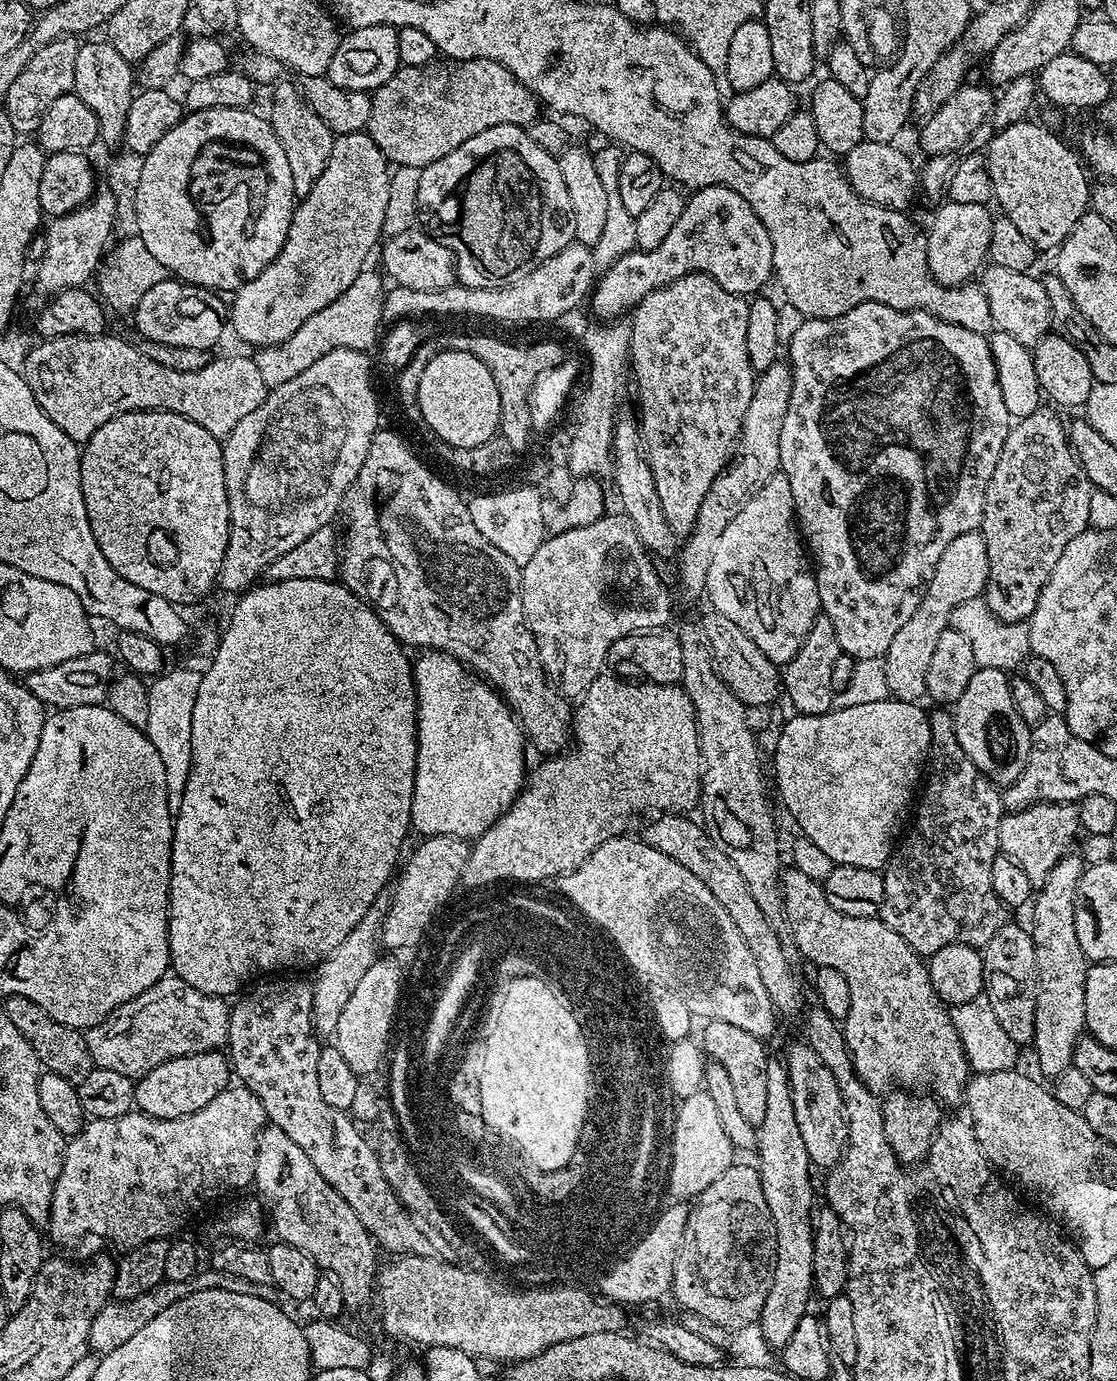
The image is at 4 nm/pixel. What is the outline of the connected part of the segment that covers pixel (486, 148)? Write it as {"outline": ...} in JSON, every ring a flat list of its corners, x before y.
{"outline":[[518,124,490,126,490,130,482,130,482,134,462,142,458,150,450,150,446,158,438,158,438,162,422,168,417,214,423,231,455,256,456,278,465,288,510,286,574,240,570,194,566,182,562,182,559,159,546,154]]}

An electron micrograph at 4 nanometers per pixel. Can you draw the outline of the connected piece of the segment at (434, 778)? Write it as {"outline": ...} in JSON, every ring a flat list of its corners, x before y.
{"outline":[[424,650,415,657,412,677,416,683,416,773,414,774,414,794,412,795,412,828,420,831,421,837,430,836,457,836,459,840,471,841,481,836,495,820,500,819,508,807,512,805,521,788,526,783,526,768,524,772,524,748,526,737,521,729,520,721,516,719,508,701,481,677,465,668,459,660,448,656,445,652]]}

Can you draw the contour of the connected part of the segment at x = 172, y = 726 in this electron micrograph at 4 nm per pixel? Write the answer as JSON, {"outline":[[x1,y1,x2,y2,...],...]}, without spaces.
{"outline":[[188,668,169,669,161,673,148,689,149,717,145,732,158,752,165,767,167,805,170,812,176,815,182,804,182,794,185,792,186,779,190,774,193,762,193,712,194,701,201,686,202,674]]}

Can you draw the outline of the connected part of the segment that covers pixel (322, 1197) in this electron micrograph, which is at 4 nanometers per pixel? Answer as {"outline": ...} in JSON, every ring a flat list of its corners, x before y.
{"outline":[[268,1126,260,1133,254,1188,260,1191,266,1203,272,1204,270,1228,276,1231,275,1239,282,1244,298,1246,298,1250,314,1258,321,1270,338,1278,345,1309,360,1308,373,1299,378,1248,372,1235,362,1226,358,1214,350,1210,350,1202,318,1174,318,1166,306,1158,302,1146,282,1134,282,1130]]}

